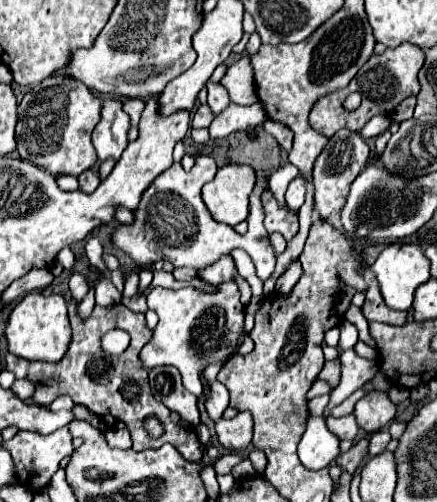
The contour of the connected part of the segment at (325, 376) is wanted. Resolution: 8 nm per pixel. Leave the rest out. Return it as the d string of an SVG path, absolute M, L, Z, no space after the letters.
M339 359L337 361L325 361L321 373L319 373L319 379L327 381L331 387L337 387L339 383L339 373L341 373L341 365L339 365Z

